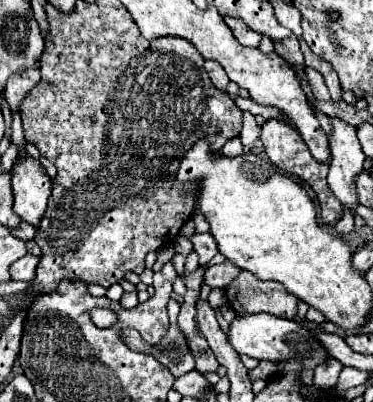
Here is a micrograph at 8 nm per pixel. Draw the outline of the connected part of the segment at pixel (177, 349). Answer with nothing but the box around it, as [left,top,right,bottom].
[149,299,195,377]

